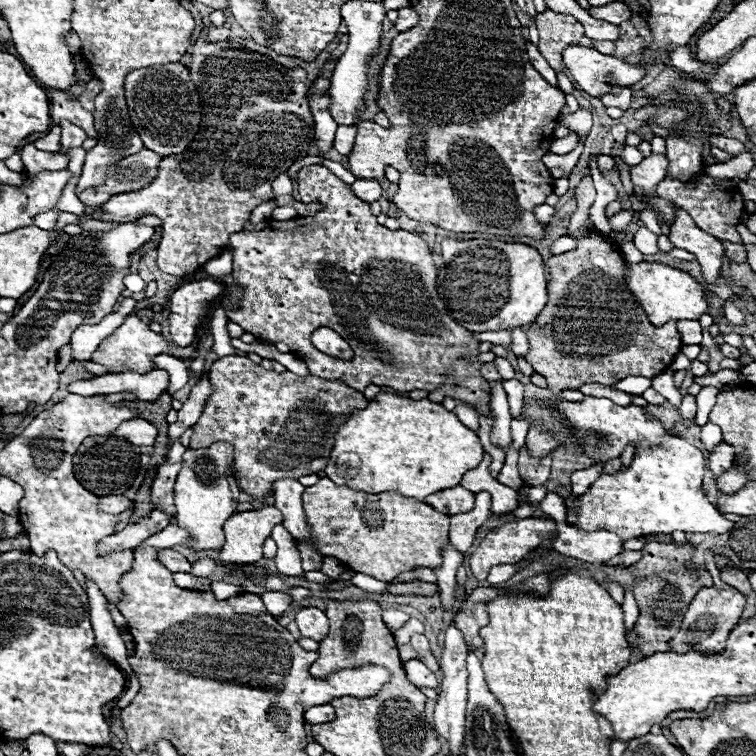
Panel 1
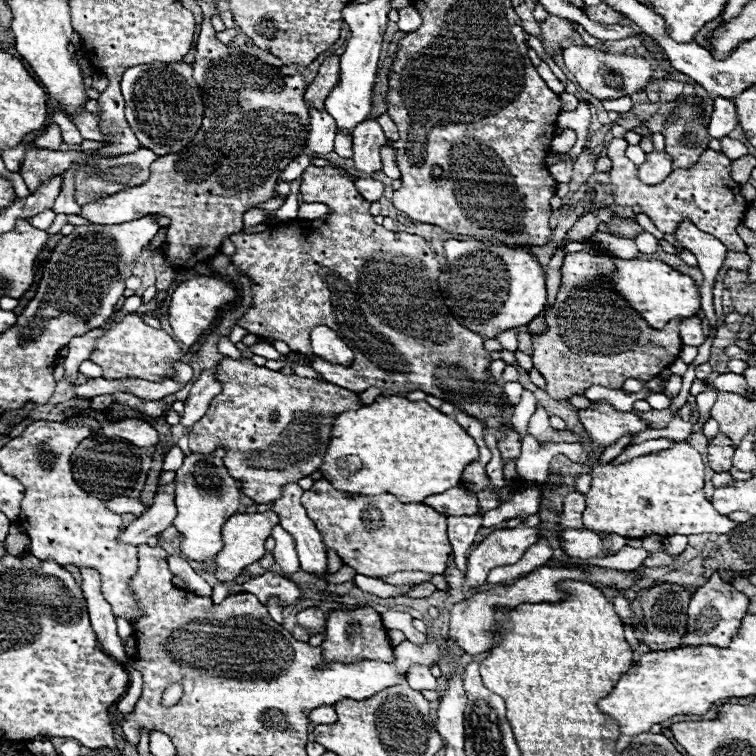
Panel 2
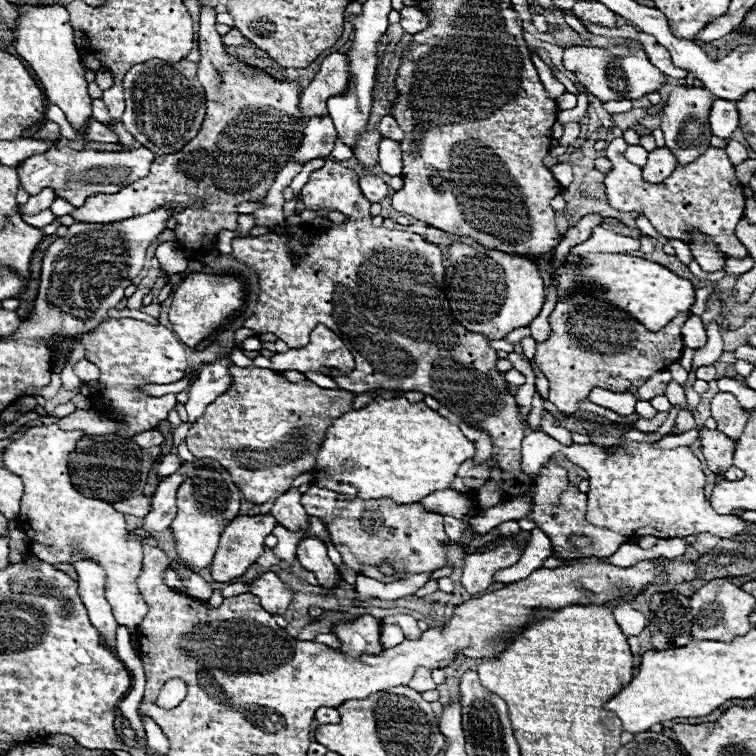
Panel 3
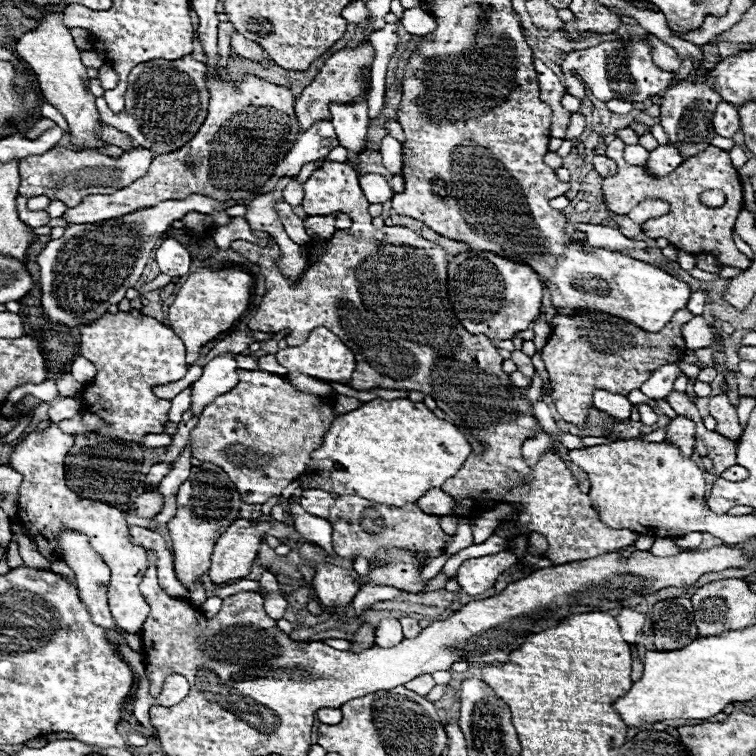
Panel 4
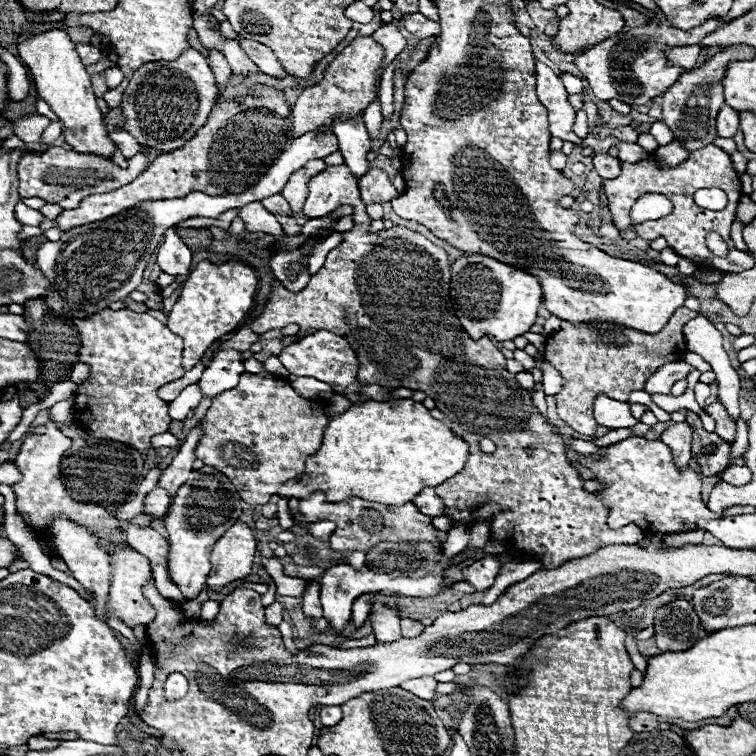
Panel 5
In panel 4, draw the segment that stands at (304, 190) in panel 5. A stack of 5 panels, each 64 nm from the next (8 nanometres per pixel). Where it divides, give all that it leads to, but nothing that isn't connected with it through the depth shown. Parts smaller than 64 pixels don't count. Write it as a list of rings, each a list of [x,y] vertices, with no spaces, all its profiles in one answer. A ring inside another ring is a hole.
[[[292,180],[292,182],[286,186],[286,190],[284,190],[284,200],[286,200],[288,204],[292,204],[292,206],[300,206],[300,204],[302,204],[302,198],[304,198],[302,186],[300,186],[296,180]]]

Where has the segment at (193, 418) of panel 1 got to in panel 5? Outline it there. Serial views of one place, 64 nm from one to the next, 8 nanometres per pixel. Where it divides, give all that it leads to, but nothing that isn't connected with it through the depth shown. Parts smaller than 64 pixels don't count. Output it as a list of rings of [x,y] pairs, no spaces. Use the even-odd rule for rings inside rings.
[[[220,350],[214,354],[210,366],[204,370],[198,388],[202,392],[202,398],[214,398],[226,390],[232,390],[238,386],[238,378],[244,372],[242,356],[238,350]]]

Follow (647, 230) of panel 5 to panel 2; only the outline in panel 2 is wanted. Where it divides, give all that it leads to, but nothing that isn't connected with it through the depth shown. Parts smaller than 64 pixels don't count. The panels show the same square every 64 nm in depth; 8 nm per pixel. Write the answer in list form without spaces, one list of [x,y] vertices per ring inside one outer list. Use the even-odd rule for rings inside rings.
[[[614,138],[608,146],[608,158],[614,162],[610,170],[610,186],[612,186],[612,196],[616,206],[640,206],[640,212],[648,214],[652,222],[664,232],[664,234],[674,234],[676,226],[684,220],[690,218],[702,232],[712,234],[720,242],[726,244],[728,250],[738,250],[744,252],[746,244],[742,238],[736,234],[736,226],[742,222],[746,214],[746,200],[740,194],[740,184],[730,180],[730,160],[714,150],[706,150],[698,164],[692,166],[690,170],[674,170],[664,182],[658,186],[646,186],[638,180],[636,166],[624,156],[628,142],[624,138]]]

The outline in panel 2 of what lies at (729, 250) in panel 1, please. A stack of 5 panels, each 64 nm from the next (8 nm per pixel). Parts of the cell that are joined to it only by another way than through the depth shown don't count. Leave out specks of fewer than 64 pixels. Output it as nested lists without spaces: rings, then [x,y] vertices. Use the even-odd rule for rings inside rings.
[[[728,251],[722,270],[747,270],[751,264],[751,258],[747,253]]]

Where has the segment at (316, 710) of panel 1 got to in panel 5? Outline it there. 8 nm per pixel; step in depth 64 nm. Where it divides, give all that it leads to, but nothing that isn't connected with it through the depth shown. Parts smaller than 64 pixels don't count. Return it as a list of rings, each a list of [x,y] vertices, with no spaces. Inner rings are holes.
[[[322,706],[320,710],[320,720],[324,726],[336,726],[342,720],[342,710],[340,706]]]

